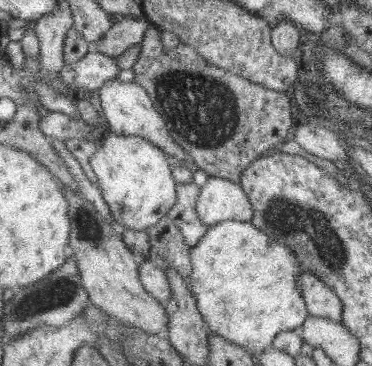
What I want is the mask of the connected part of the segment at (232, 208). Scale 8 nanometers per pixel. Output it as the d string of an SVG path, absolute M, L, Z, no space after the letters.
M209 176L208 182L202 187L196 209L200 221L210 227L216 223L224 223L227 221L248 223L255 216L255 210L252 207L250 197L248 197L248 192L244 190L241 184L235 184L230 180L214 176Z

